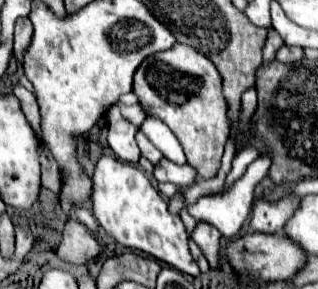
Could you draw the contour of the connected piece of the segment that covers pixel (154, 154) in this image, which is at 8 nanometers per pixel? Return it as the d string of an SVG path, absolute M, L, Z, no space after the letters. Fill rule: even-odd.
M139 130L139 134L137 134L137 144L139 144L139 148L141 148L141 154L143 154L147 160L151 160L153 164L157 164L157 162L163 158L163 154L147 140L145 134L141 134L141 130Z

